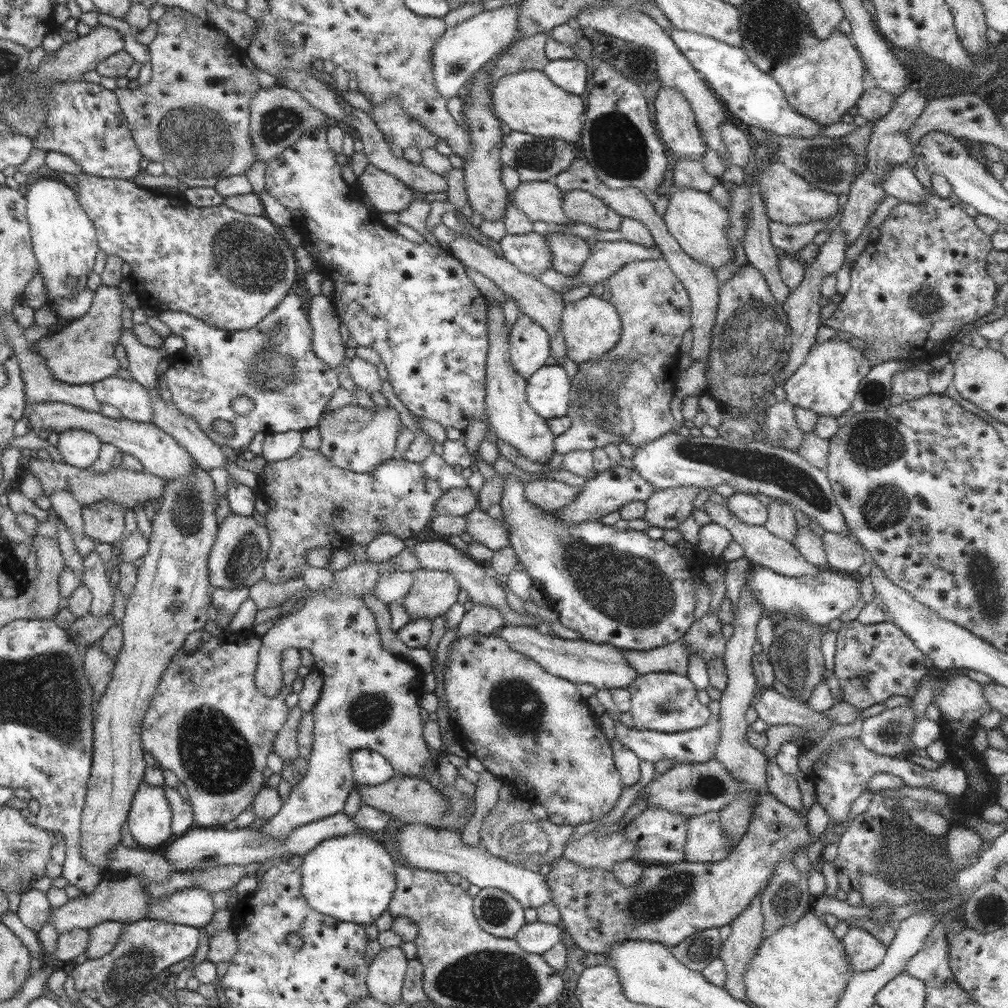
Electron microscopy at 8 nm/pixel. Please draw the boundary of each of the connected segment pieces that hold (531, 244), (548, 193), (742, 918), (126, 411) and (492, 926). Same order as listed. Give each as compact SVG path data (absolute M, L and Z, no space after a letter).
M532 230L517 235L505 233L498 242L502 258L519 272L538 280L544 270L552 268L551 250L545 244L547 237Z
M523 182L509 193L509 204L516 206L529 222L546 222L567 228L572 222L562 211L563 193L546 182Z
M759 892L750 900L745 910L729 922L730 934L720 947L718 957L726 970L723 988L735 999L745 998L742 976L762 940L762 918Z
M109 377L94 382L97 399L103 404L111 404L122 414L123 418L138 423L150 423L154 417L150 409L151 395L137 382L120 377Z
M493 887L481 889L473 897L473 913L478 925L497 938L513 939L526 924L520 902Z

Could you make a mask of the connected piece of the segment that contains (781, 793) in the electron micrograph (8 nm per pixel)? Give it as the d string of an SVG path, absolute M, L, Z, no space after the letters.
M767 758L765 789L779 802L786 804L791 810L805 817L805 810L801 800L798 784L793 775L783 773L775 764L773 758Z

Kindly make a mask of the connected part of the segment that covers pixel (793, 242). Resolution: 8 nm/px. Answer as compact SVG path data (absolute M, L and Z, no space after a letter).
M817 219L803 224L769 222L770 242L775 250L787 254L797 254L803 247L811 244L817 232L823 232L829 219Z

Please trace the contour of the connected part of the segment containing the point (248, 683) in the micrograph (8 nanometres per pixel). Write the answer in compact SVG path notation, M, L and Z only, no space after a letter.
M242 630L242 632L221 631L217 637L210 638L205 643L199 640L197 649L191 653L185 653L182 649L175 654L170 665L166 667L165 673L157 686L157 690L153 698L149 702L146 714L142 720L141 742L143 750L151 754L154 763L162 770L170 770L181 784L184 784L188 792L188 801L192 808L192 821L194 828L217 829L227 826L227 822L235 822L233 818L243 812L247 806L253 806L255 795L258 790L267 787L267 776L270 773L267 768L267 758L271 758L271 754L275 754L274 742L278 738L278 732L287 723L287 714L291 712L291 706L287 706L287 698L291 698L291 690L295 690L295 678L299 678L299 667L303 666L303 654L299 654L299 649L289 648L281 653L281 663L279 670L282 671L282 687L277 696L267 698L266 695L259 694L257 686L255 686L255 672L259 666L259 650L262 649L262 638L259 634L255 634L254 630Z

